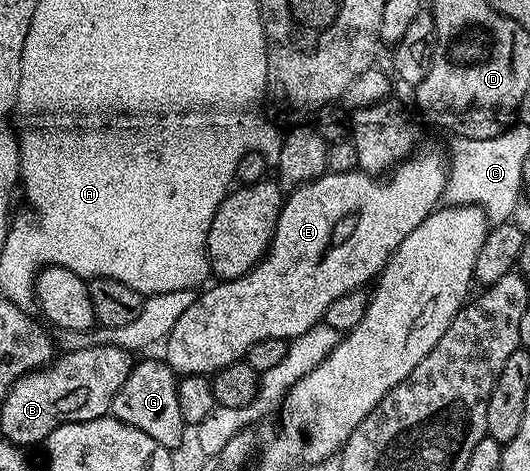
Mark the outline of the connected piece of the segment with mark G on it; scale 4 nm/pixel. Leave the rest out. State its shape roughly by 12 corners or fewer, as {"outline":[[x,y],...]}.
{"outline":[[138,362],[113,417],[177,451],[184,423],[178,378]]}

